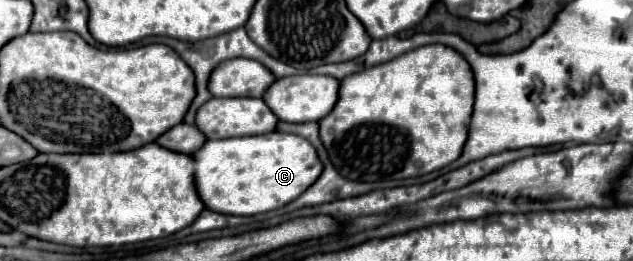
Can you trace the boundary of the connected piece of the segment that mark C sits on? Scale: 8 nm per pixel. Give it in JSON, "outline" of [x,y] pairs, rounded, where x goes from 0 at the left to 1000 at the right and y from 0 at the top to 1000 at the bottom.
{"outline":[[[419,510],[327,540],[305,586],[308,716],[327,801],[352,824],[406,824],[469,762],[507,663],[510,632],[482,533],[457,510]]]}

